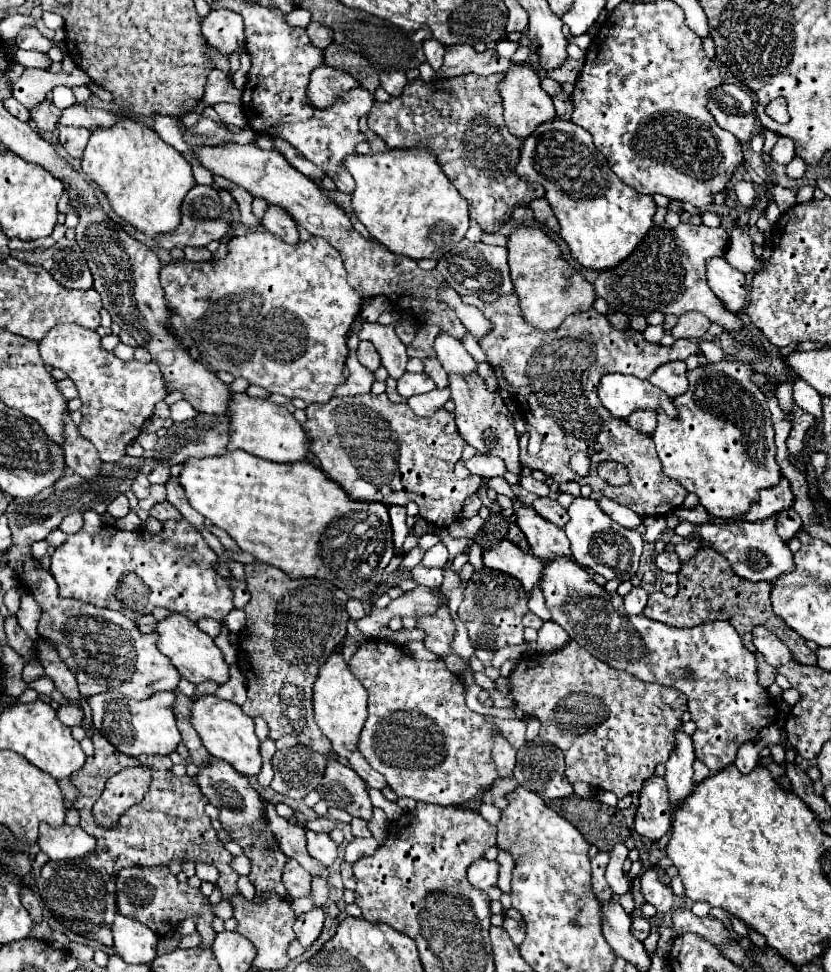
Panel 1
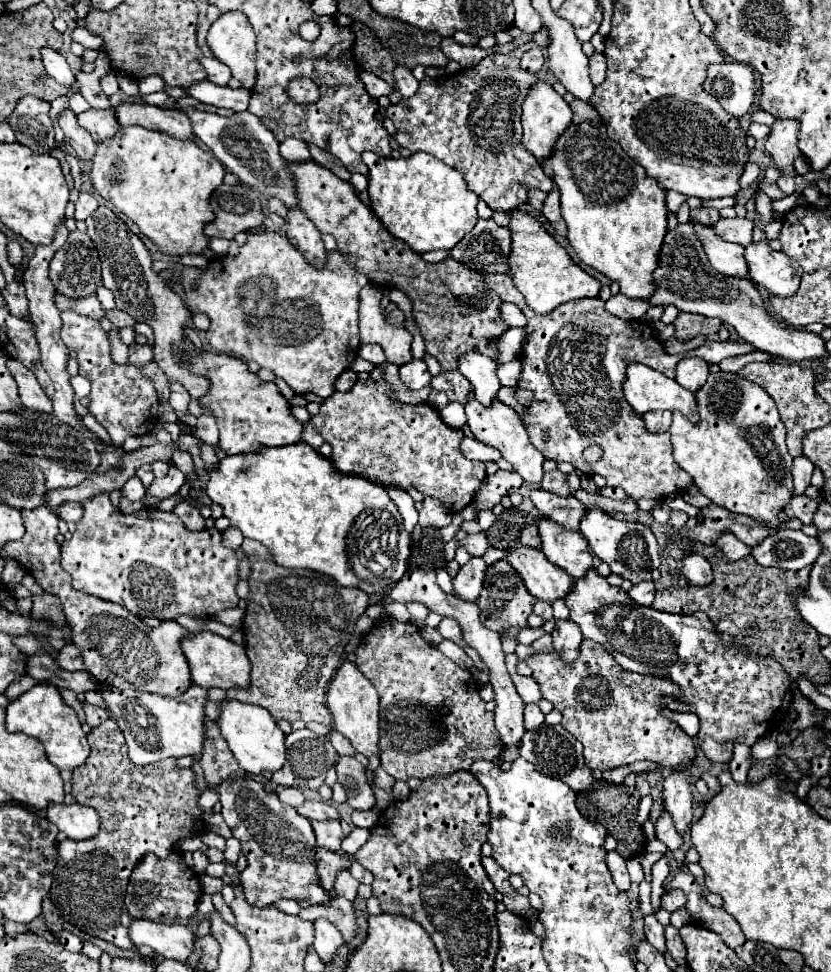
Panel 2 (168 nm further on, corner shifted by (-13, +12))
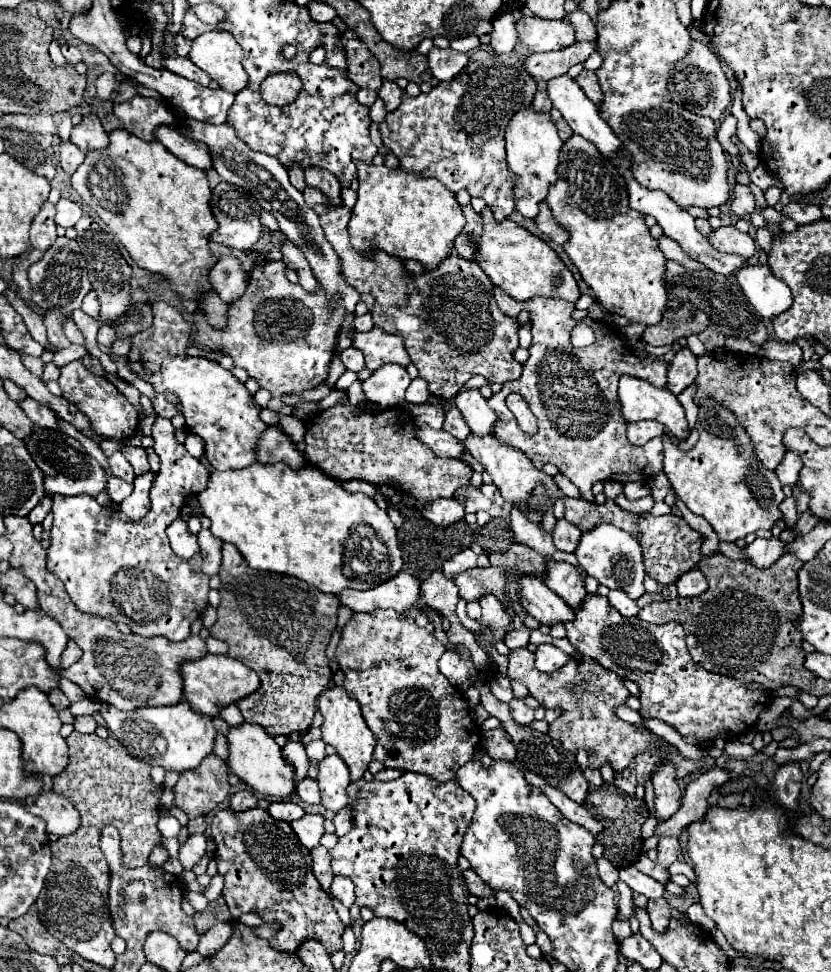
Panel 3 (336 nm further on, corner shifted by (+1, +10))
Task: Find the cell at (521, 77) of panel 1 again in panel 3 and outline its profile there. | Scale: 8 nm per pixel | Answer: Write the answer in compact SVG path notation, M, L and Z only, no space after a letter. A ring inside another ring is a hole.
M532 106L520 110L506 128L506 160L508 168L518 176L514 186L514 204L524 218L536 218L540 202L546 200L548 188L558 180L556 168L560 164L562 140L548 114L538 114Z

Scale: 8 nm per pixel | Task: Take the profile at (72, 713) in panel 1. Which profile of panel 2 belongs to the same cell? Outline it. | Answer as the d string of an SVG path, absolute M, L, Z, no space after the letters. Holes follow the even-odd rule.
M82 702L82 708L84 708L84 714L86 714L86 724L92 726L92 728L100 726L102 722L106 722L110 718L106 708L100 708L100 706L94 706L94 704L88 704L88 702Z

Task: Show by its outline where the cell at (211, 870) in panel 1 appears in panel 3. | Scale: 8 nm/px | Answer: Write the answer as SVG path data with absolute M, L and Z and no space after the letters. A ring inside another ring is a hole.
M190 834L184 844L180 844L178 860L184 870L192 870L192 866L206 854L206 834Z

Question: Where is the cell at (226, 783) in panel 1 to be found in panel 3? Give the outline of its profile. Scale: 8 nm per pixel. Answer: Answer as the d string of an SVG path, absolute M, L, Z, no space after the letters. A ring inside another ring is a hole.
M262 808L244 810L238 814L234 814L230 810L218 810L216 816L212 818L210 834L216 842L214 860L218 866L218 874L224 876L222 896L226 900L226 906L230 908L232 918L238 918L240 914L246 914L246 912L256 912L262 916L264 922L280 924L280 932L274 938L270 938L270 946L284 954L298 956L298 950L306 940L320 942L328 956L342 950L344 924L340 922L340 918L332 906L330 894L322 890L322 886L318 884L318 880L312 874L310 850L298 842L296 834L288 822L274 820L268 814L268 810L262 810Z

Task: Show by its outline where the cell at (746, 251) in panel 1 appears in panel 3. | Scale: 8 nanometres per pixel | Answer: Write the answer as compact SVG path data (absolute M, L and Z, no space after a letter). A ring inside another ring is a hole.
M746 266L736 272L736 280L748 302L764 320L774 320L792 304L790 288L782 280L776 280L768 266Z

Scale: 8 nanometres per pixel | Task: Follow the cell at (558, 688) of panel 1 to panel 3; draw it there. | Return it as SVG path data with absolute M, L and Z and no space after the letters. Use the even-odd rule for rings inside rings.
M518 648L508 656L506 676L510 680L522 682L530 690L530 696L534 696L542 708L560 708L564 712L550 724L550 736L560 740L570 752L584 748L588 752L590 768L600 768L602 764L610 762L616 772L622 772L636 754L652 750L654 746L664 748L656 742L656 736L652 732L640 730L614 714L614 708L618 704L624 704L630 692L622 686L620 676L598 666L594 660L570 658L564 668L552 674L544 674L536 670L534 654L526 648Z

